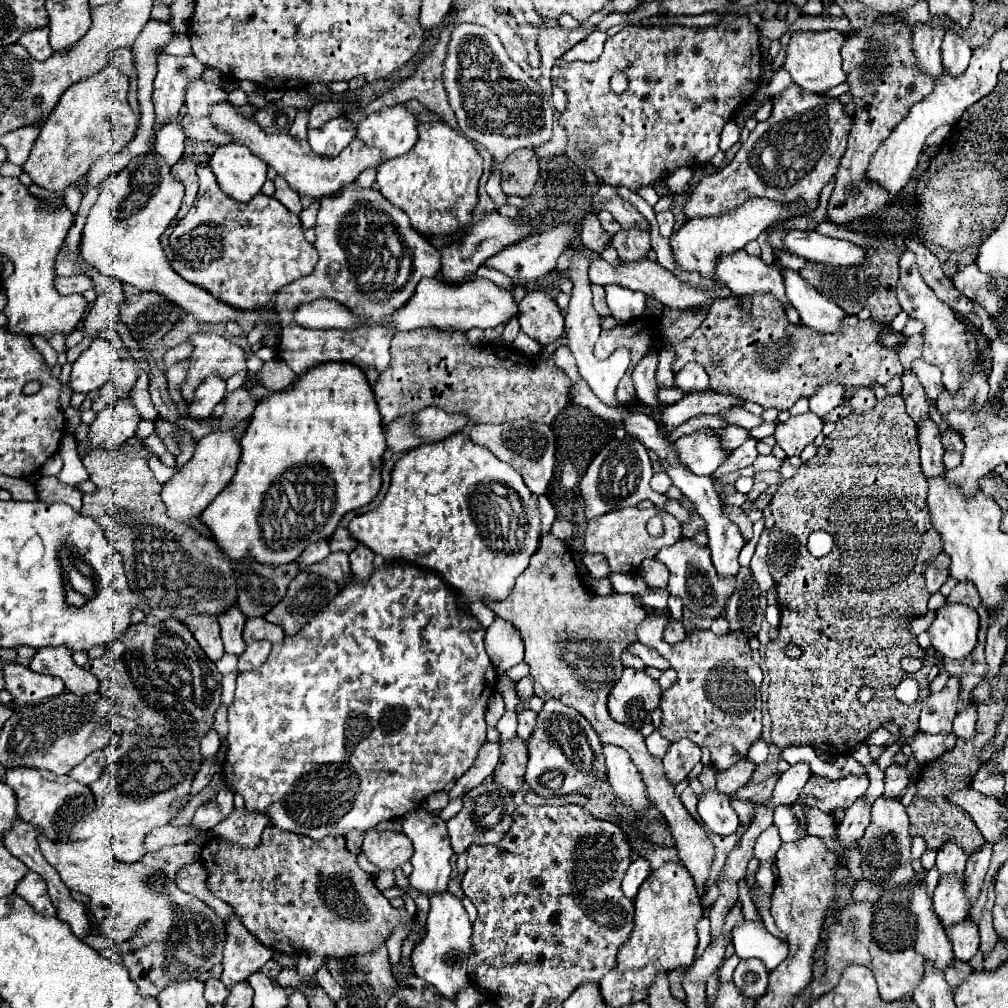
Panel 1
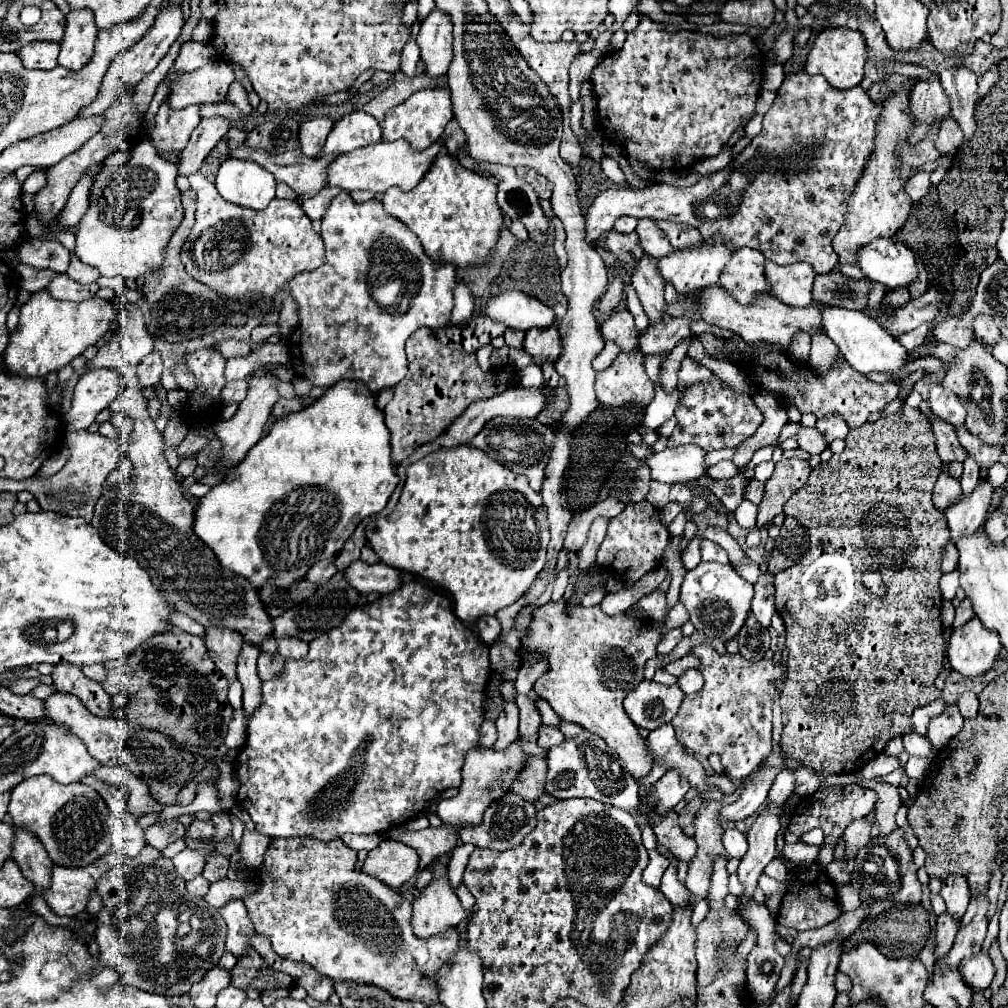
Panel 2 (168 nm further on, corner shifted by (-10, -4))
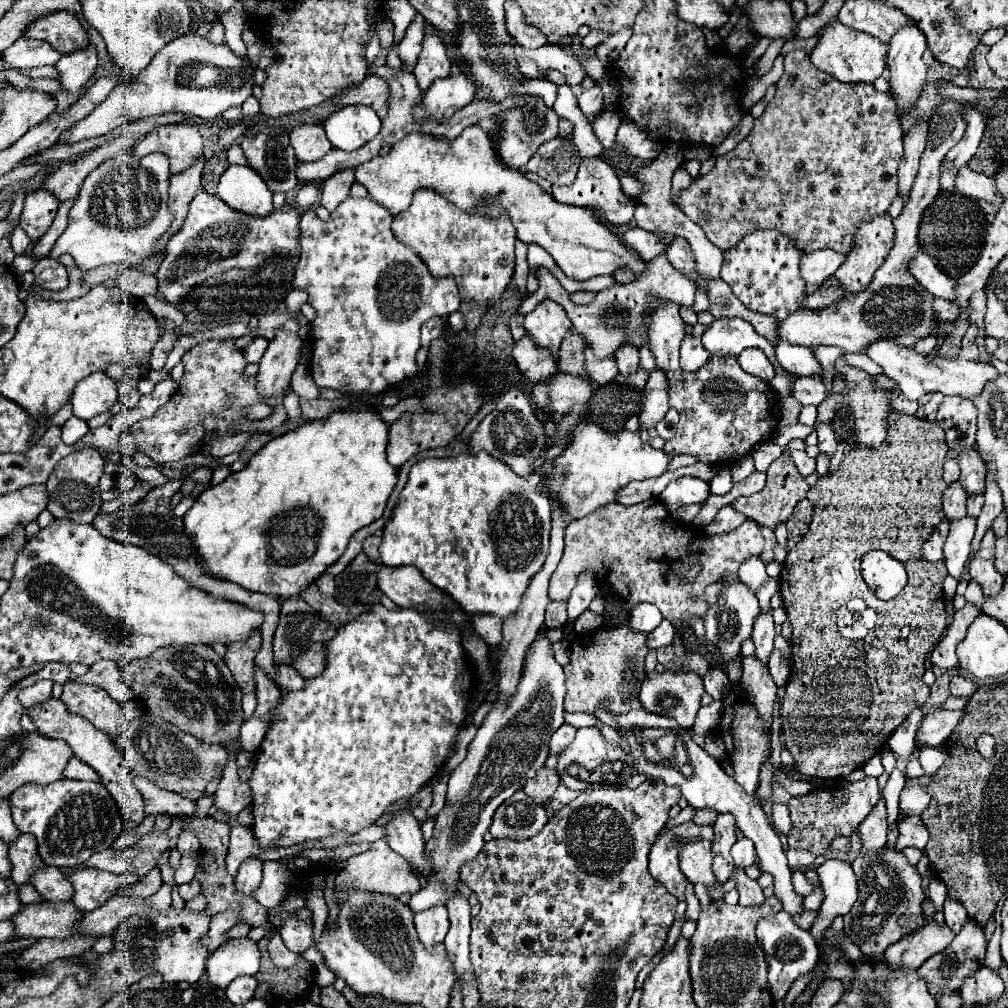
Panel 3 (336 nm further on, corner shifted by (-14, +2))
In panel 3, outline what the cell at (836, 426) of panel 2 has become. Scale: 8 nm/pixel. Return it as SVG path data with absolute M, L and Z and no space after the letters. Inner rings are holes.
M820 422L816 428L818 434L818 448L822 454L834 454L836 446L838 446L838 438L834 432L834 424L832 422Z

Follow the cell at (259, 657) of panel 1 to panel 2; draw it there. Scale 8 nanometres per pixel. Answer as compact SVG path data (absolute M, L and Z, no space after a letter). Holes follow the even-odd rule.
M260 652L260 658L258 658L258 674L260 674L260 680L270 680L270 678L276 678L278 674L282 674L284 670L284 658L280 654L266 654L266 652Z

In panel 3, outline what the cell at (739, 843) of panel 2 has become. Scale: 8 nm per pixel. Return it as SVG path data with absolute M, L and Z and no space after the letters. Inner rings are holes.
M738 838L736 844L732 846L732 858L736 862L736 866L740 868L748 868L754 864L756 852L754 852L754 844L748 838Z

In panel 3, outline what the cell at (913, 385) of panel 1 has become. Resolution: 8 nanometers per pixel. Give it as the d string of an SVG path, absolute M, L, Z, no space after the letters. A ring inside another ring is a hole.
M968 448L954 458L962 470L960 484L968 494L984 492L984 464L974 448Z

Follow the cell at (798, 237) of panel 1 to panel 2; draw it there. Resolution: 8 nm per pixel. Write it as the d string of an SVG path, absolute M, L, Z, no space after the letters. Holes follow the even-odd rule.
M890 238L874 240L858 252L860 270L888 290L908 288L918 278L916 254Z

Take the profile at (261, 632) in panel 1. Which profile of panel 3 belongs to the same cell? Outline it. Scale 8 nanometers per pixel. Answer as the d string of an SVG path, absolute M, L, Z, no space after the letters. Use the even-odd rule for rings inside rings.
M316 642L312 644L306 652L298 654L294 660L292 660L292 666L304 676L304 678L310 678L310 676L318 676L324 668L324 648L322 648L322 642Z

